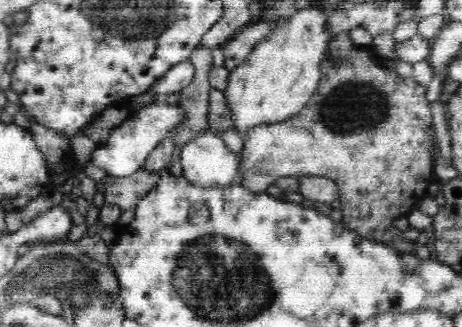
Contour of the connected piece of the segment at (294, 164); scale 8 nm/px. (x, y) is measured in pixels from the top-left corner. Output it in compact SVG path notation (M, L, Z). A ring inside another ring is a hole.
M356 50L346 62L340 62L340 64L334 64L328 58L328 64L324 64L324 68L320 71L322 71L322 78L320 78L315 94L308 101L306 110L298 112L297 116L290 118L287 122L262 125L252 130L251 137L248 141L244 142L243 153L239 157L239 169L236 176L238 184L246 187L248 190L262 193L274 184L276 178L287 176L299 177L300 175L326 176L326 178L330 178L335 184L338 184L339 200L341 202L340 208L344 212L343 225L348 230L352 230L356 234L361 235L362 238L367 238L371 241L376 240L379 243L394 242L394 244L390 244L388 247L394 247L394 249L398 249L406 254L407 252L414 252L415 246L412 246L412 241L408 242L408 240L404 240L398 230L392 230L392 220L396 220L398 216L404 216L404 214L416 210L422 200L426 198L428 186L436 182L436 179L430 180L432 178L432 154L434 154L434 150L432 150L434 127L432 116L430 116L430 99L428 98L427 87L422 83L418 83L414 78L400 78L394 72L388 72L388 70L380 68L372 60L372 54L366 52L366 50Z

